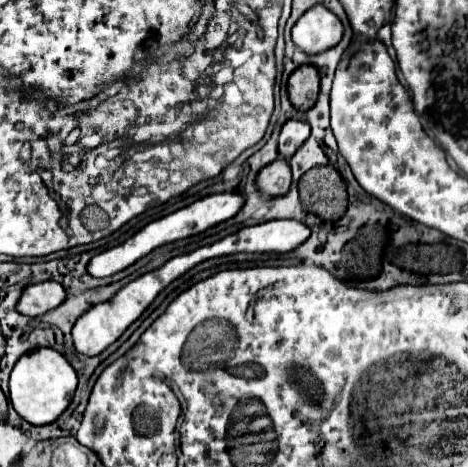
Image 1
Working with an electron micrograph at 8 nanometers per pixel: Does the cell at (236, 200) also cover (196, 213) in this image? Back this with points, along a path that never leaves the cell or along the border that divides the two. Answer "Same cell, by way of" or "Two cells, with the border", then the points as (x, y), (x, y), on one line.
Same cell, by way of (230, 206)

